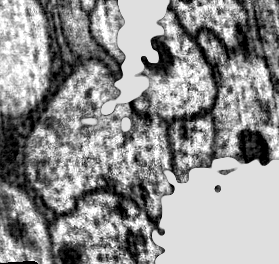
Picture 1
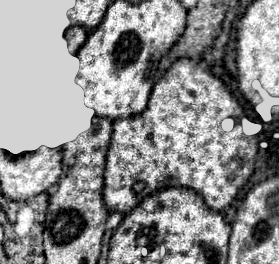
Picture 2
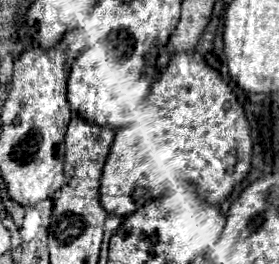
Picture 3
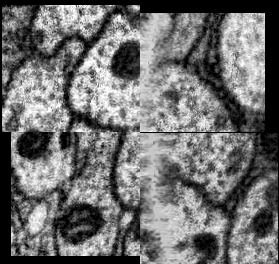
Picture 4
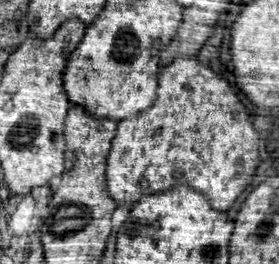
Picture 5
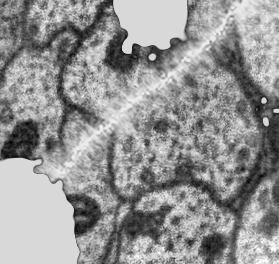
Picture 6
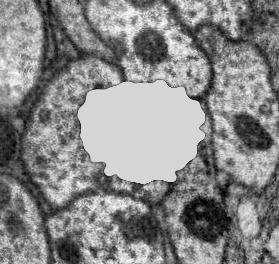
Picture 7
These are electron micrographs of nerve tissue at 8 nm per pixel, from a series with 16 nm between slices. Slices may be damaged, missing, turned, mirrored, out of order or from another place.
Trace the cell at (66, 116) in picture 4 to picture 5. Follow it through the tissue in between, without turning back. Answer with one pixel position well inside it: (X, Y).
(29, 110)

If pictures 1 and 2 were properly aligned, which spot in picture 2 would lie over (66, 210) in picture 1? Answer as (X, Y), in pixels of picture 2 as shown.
(213, 208)

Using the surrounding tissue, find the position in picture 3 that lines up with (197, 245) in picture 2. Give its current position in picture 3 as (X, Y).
(202, 254)

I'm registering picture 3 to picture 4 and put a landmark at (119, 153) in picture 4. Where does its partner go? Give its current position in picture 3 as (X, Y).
(107, 166)

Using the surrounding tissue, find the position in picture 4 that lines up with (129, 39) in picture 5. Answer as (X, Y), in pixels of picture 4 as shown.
(134, 54)

